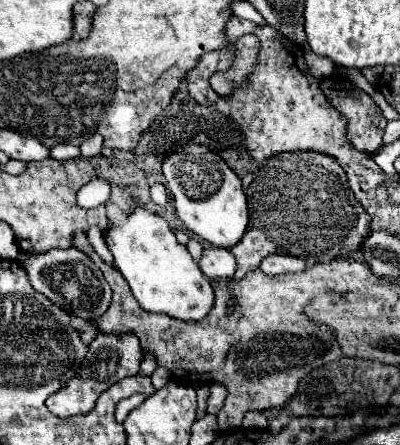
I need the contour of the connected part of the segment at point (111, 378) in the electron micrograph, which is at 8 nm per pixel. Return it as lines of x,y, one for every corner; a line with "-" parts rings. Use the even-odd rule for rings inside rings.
126,333
126,335
98,335
92,343
90,343
90,367
88,367
88,375
78,375
74,379
68,381
68,385
64,389
60,389
58,393
50,395
46,401
46,407
60,419
70,419
74,415
80,413
88,413
96,399
100,397
100,393
104,393
110,385
118,383
124,377
132,377
140,371
140,363
142,363
144,351
140,347
138,337
134,337
134,333

